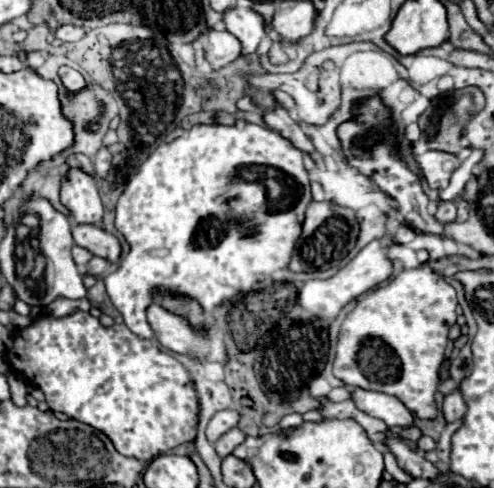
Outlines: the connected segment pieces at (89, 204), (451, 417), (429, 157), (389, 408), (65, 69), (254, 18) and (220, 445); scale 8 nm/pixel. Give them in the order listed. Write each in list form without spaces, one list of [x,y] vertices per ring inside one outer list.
[[[69,168],[67,176],[61,178],[61,202],[69,208],[73,222],[77,224],[95,224],[103,218],[103,204],[97,190],[97,180],[91,174],[85,174],[81,168]]]
[[[453,390],[451,394],[445,396],[445,402],[443,402],[443,414],[445,414],[445,420],[447,422],[455,422],[455,420],[461,420],[465,416],[465,400],[463,400],[463,394],[459,390]]]
[[[429,150],[421,156],[417,156],[417,162],[419,162],[429,186],[437,188],[437,190],[441,190],[449,184],[453,170],[461,164],[455,154],[445,154],[439,150]]]
[[[355,388],[351,394],[351,400],[359,410],[383,420],[389,428],[393,428],[393,426],[405,428],[405,426],[413,424],[413,414],[395,396],[375,392],[375,390]]]
[[[61,66],[57,74],[59,74],[59,78],[61,78],[61,82],[63,82],[63,86],[65,86],[65,90],[69,94],[75,94],[75,92],[79,92],[79,90],[83,90],[83,88],[89,86],[89,82],[85,80],[85,76],[81,72],[69,68],[69,66]]]
[[[233,6],[225,10],[225,24],[227,30],[243,44],[243,54],[251,54],[257,50],[265,34],[265,20],[259,12],[255,12],[253,8]]]
[[[233,428],[233,430],[225,432],[225,434],[213,444],[213,448],[215,448],[215,452],[219,454],[219,458],[225,458],[225,456],[231,454],[243,440],[245,440],[245,434],[243,434],[239,428]]]

